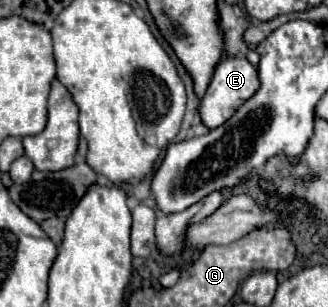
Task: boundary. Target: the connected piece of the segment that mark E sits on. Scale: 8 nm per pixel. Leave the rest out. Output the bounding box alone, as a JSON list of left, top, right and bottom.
[198,58,260,128]

